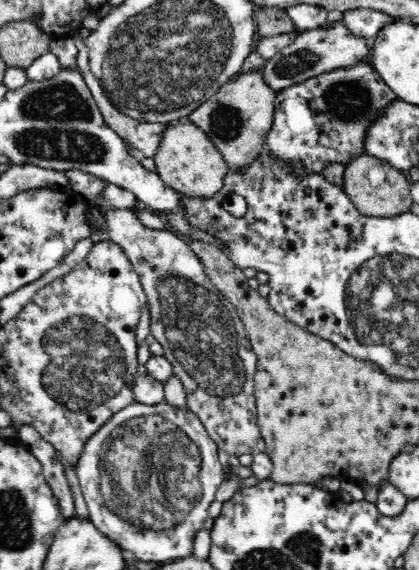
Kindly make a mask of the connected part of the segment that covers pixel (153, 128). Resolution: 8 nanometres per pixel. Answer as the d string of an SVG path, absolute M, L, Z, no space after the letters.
M81 27L77 32L75 32L71 37L75 41L75 46L77 47L77 67L79 71L83 74L85 83L89 86L91 90L92 96L95 98L97 102L97 106L99 106L99 110L101 110L101 114L103 114L103 119L107 122L107 126L109 128L114 129L115 132L125 140L125 145L131 145L135 147L135 149L139 149L141 153L145 155L145 158L155 156L157 153L157 149L159 149L159 141L161 141L161 137L163 137L163 131L167 129L168 123L145 123L137 121L128 115L121 113L112 103L111 100L106 96L106 93L103 91L103 88L99 85L99 80L95 77L95 74L90 70L90 65L88 61L88 52L89 47L87 47L84 42L85 39L89 36L90 30L84 27Z

